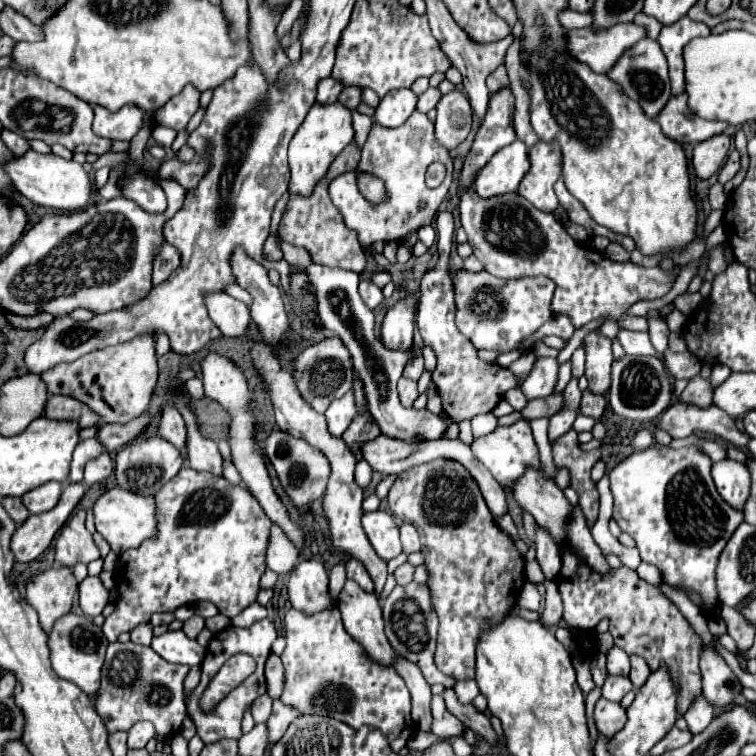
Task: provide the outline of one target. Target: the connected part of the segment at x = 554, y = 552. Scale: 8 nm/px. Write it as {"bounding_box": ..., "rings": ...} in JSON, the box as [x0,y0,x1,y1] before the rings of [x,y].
{"bounding_box":[536,528,562,580],"rings":[[[540,528],[536,534],[536,558],[538,564],[542,566],[542,572],[549,580],[553,580],[558,575],[562,562],[560,562],[560,554],[556,544],[552,542],[552,538]]]}

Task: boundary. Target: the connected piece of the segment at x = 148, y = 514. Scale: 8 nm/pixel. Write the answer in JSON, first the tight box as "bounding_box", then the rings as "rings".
{"bounding_box":[94,486,156,554],"rings":[[[114,486],[112,490],[104,492],[94,504],[96,530],[104,536],[104,540],[110,544],[110,548],[116,554],[122,554],[128,548],[138,548],[146,538],[154,536],[154,532],[156,532],[154,510],[156,510],[156,506],[154,506],[152,496],[132,494],[132,492],[126,492],[124,488]]]}

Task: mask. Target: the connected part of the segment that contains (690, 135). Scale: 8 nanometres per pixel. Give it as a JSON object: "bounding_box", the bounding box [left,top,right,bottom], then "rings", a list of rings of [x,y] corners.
{"bounding_box":[656,94,728,144],"rings":[[[686,94],[672,96],[668,100],[668,104],[664,106],[664,110],[658,114],[656,122],[662,126],[662,132],[668,138],[672,138],[680,144],[682,142],[696,144],[696,142],[708,140],[716,134],[722,134],[728,126],[722,122],[710,122],[710,120],[702,120],[700,116],[694,116],[688,108]]]}

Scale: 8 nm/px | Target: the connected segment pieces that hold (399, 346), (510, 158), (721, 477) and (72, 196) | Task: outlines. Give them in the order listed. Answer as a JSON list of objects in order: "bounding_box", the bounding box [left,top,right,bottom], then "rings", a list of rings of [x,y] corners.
[{"bounding_box":[380,298,414,350],"rings":[[[404,298],[394,304],[382,322],[380,342],[390,350],[410,350],[414,332],[414,298]]]},{"bounding_box":[476,140,530,198],"rings":[[[520,140],[498,150],[492,160],[480,170],[476,180],[476,192],[482,198],[514,192],[530,168],[528,150]]]},{"bounding_box":[712,458,750,510],"rings":[[[724,458],[712,464],[712,478],[720,496],[732,506],[742,510],[750,494],[750,472],[742,462]]]},{"bounding_box":[2,150,92,212],"rings":[[[26,150],[22,156],[12,156],[10,160],[4,160],[2,168],[10,176],[18,192],[22,192],[26,198],[46,208],[70,210],[70,212],[82,210],[88,204],[92,194],[92,180],[84,172],[84,168],[74,160],[64,160],[56,156],[54,152],[42,154],[42,152]]]}]

